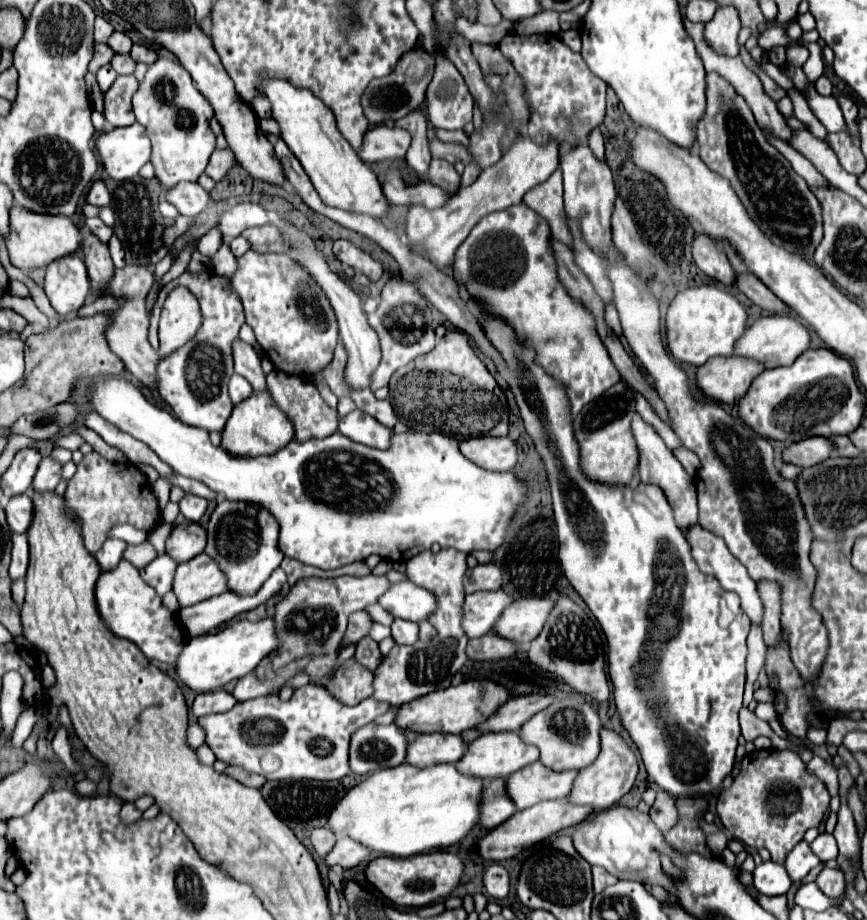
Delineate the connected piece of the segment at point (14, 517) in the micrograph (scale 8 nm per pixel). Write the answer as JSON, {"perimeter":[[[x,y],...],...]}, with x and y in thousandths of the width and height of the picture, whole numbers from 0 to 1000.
{"perimeter":[[[32,535],[9,543],[5,554],[7,554],[7,565],[9,565],[9,572],[14,574],[14,578],[25,580],[32,576],[32,572],[37,567],[37,541]]]}

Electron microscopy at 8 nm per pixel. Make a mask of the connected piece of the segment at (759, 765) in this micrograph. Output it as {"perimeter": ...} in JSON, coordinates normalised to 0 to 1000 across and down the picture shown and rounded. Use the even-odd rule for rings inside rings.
{"perimeter":[[[886,813],[886,815],[870,815],[858,822],[858,826],[854,828],[854,841],[847,846],[840,859],[830,861],[826,880],[842,911],[854,913],[858,920],[870,924],[884,922],[895,939],[904,939],[907,928],[927,911],[927,904],[932,900],[946,898],[950,883],[955,880],[955,872],[957,863],[950,850],[930,837],[930,830],[923,826],[920,820],[916,820],[913,815]]]}

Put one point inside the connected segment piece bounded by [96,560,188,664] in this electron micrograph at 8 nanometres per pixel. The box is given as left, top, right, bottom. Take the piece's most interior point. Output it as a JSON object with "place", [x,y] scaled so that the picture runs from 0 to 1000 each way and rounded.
{"place":[151,663]}

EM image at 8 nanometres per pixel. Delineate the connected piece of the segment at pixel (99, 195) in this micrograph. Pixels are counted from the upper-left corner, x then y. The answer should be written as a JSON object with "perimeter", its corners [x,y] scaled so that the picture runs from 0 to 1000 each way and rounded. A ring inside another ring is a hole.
{"perimeter":[[[111,196],[106,200],[106,204],[99,211],[99,220],[108,222],[108,224],[125,224],[127,222],[127,211],[125,211],[125,204],[120,202],[118,196]]]}

